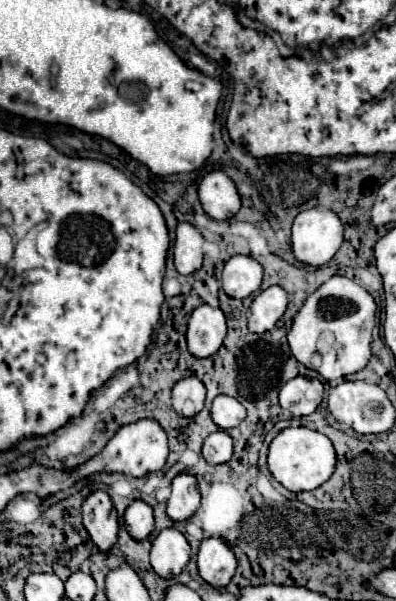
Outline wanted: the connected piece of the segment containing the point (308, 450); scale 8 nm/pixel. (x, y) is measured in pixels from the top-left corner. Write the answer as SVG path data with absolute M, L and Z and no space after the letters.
M288 427L282 429L274 441L270 443L268 453L268 469L274 475L276 481L280 481L286 489L298 493L298 491L312 491L326 483L336 467L336 451L332 447L332 441L308 427Z

